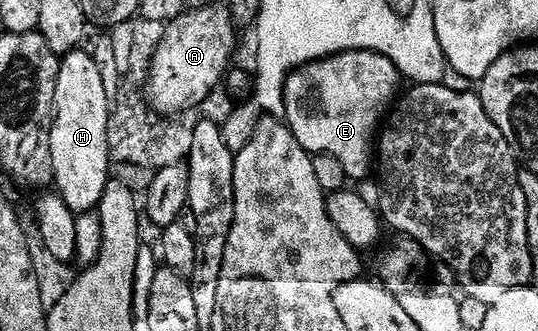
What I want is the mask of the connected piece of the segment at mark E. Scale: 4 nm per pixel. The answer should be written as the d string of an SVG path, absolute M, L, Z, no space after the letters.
M344 51L341 55L329 55L327 59L317 59L304 67L297 67L289 74L284 83L283 118L296 140L309 153L313 156L329 155L337 158L349 180L364 179L371 167L373 170L378 128L385 122L401 90L400 83L402 84L402 76L394 63L373 51Z

